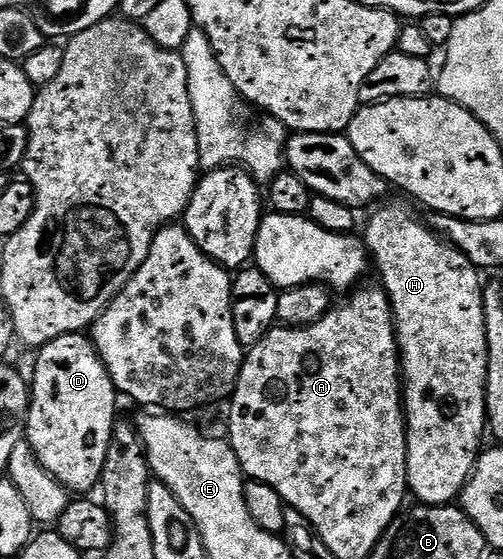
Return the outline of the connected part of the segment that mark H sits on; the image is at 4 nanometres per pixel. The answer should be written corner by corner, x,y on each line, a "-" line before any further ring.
385,206
382,210
374,209
369,223
365,226
363,241
375,270
381,273
380,285
389,296
389,304
393,311
393,325
397,327
397,349
401,356
401,372
403,375
403,405
405,408
405,439
407,440
407,480
409,490
417,497
418,503
427,506
448,506
456,503
461,497
461,489
473,474
479,455
482,453
481,437
486,437
485,389
487,388
487,328
484,327
484,296
482,294
483,278
477,267
467,260
461,252
449,245
443,238
434,234
424,221
412,218
401,206

